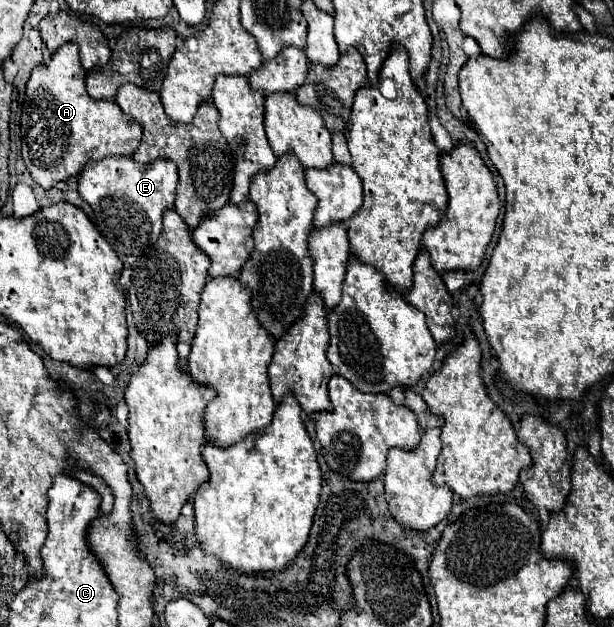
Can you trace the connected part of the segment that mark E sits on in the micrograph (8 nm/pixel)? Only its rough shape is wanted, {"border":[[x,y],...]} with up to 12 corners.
{"border":[[173,161],[85,165],[79,195],[119,255],[141,255],[173,209]]}

